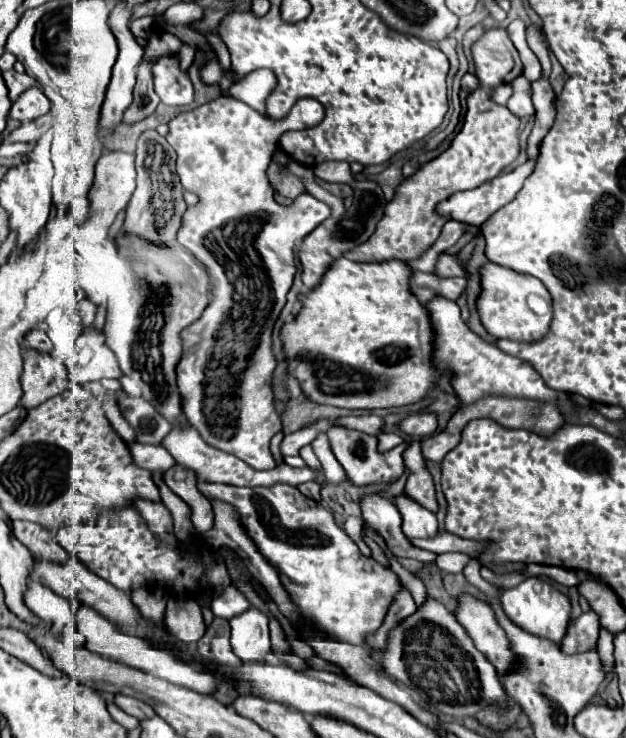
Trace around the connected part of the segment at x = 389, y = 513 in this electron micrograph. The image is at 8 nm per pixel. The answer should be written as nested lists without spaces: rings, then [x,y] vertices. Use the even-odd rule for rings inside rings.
[[[368,494],[360,502],[360,508],[362,508],[362,518],[364,518],[366,526],[372,528],[376,534],[380,534],[386,540],[392,556],[414,558],[424,564],[430,564],[436,558],[436,554],[424,552],[424,550],[408,544],[408,538],[404,536],[404,532],[400,528],[400,524],[402,524],[400,512],[390,500],[380,498],[378,494]]]

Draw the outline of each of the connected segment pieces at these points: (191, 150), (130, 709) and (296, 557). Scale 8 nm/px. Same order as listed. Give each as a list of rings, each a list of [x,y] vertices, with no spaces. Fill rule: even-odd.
[[[222,96],[196,110],[182,112],[172,122],[168,122],[170,132],[166,140],[178,154],[176,170],[180,182],[184,190],[194,192],[200,198],[200,204],[188,208],[188,216],[184,216],[184,228],[180,228],[178,242],[206,266],[214,282],[212,302],[204,310],[202,318],[196,320],[188,332],[184,332],[184,356],[176,368],[182,408],[188,422],[210,446],[216,444],[218,448],[220,442],[226,440],[224,452],[244,460],[254,470],[272,470],[277,464],[270,452],[271,438],[282,430],[280,416],[272,406],[272,374],[276,368],[276,358],[272,354],[272,330],[280,310],[286,304],[286,294],[296,272],[292,246],[330,216],[330,206],[310,194],[304,194],[298,198],[298,204],[292,206],[276,204],[266,178],[266,168],[270,166],[272,152],[278,148],[278,140],[284,132],[312,128],[322,118],[324,108],[318,100],[312,98],[298,100],[288,116],[274,120],[240,100]],[[240,444],[248,446],[246,452],[238,448]]]
[[[116,696],[114,702],[116,702],[126,714],[130,714],[130,716],[134,716],[134,718],[138,718],[138,720],[146,720],[146,718],[152,718],[152,716],[154,716],[152,708],[150,708],[148,704],[144,704],[144,702],[140,702],[140,700],[136,700],[136,698]]]
[[[198,481],[198,488],[204,496],[220,498],[238,508],[240,518],[244,520],[244,528],[248,528],[252,540],[256,540],[256,546],[260,552],[264,552],[270,564],[278,568],[282,574],[282,584],[288,588],[292,600],[296,600],[300,612],[318,628],[324,628],[328,636],[336,636],[336,640],[344,640],[348,644],[364,644],[364,638],[382,626],[390,604],[402,590],[402,584],[390,568],[382,566],[374,558],[362,556],[356,542],[336,526],[334,516],[320,502],[304,496],[302,492],[296,492],[293,486],[281,483],[269,487],[237,487]]]

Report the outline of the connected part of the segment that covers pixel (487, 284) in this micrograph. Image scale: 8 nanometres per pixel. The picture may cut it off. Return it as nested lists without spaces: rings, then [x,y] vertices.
[[[492,262],[482,266],[480,274],[482,274],[482,294],[478,298],[478,312],[484,328],[492,336],[508,340],[544,338],[544,332],[548,332],[548,324],[552,320],[552,300],[544,284],[534,276],[518,274]]]

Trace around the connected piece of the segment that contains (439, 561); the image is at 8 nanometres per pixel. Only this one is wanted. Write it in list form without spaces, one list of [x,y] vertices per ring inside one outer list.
[[[440,554],[436,558],[436,566],[444,572],[454,572],[454,570],[462,570],[468,564],[470,556],[466,554]]]

